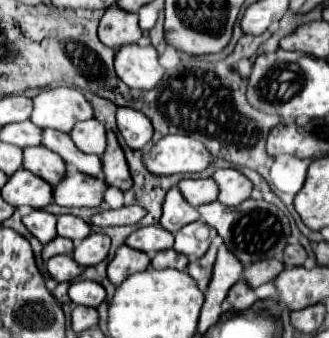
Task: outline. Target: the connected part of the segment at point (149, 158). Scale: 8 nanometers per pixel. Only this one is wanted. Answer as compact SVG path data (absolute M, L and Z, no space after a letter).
M169 134L143 152L143 164L153 174L195 174L209 166L209 152L199 140Z

